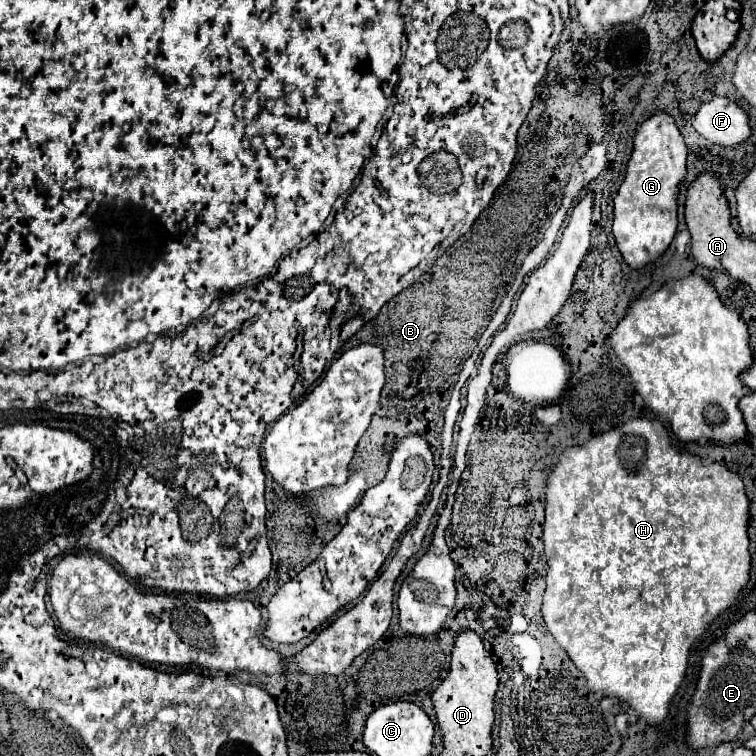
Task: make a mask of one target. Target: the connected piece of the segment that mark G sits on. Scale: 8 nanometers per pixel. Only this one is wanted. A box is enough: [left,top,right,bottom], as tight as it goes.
[613,110,687,268]

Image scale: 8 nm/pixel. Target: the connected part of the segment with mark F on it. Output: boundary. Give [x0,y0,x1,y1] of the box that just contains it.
[693,96,751,146]

